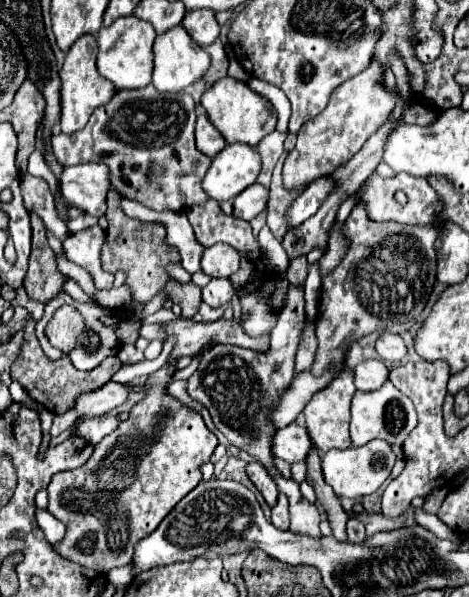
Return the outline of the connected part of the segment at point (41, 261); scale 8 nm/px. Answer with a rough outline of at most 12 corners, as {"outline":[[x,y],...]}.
{"outline":[[32,214],[32,254],[24,288],[46,302],[68,278],[58,270],[42,218]]}

